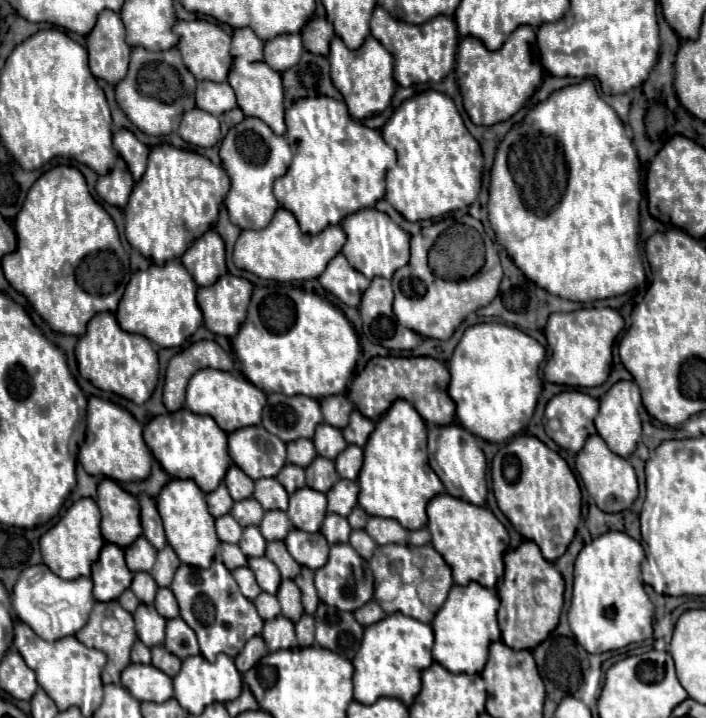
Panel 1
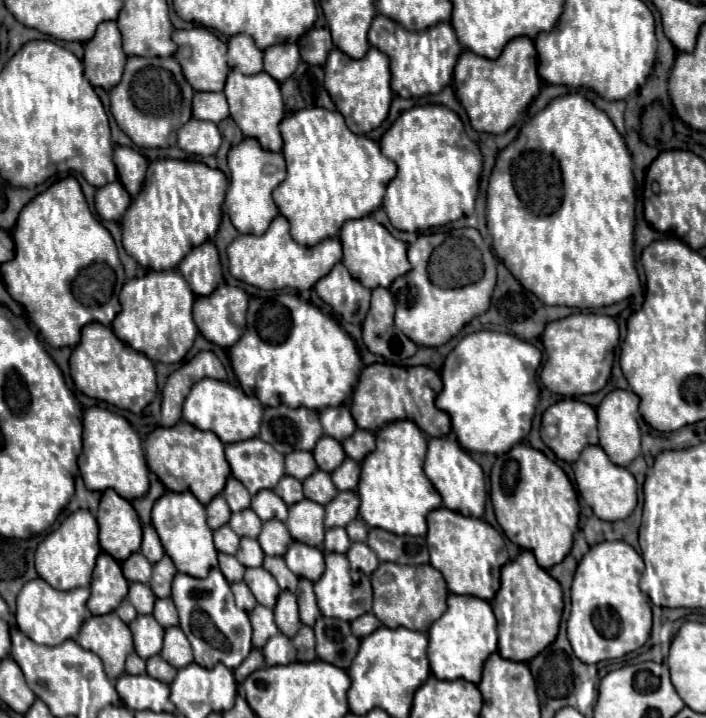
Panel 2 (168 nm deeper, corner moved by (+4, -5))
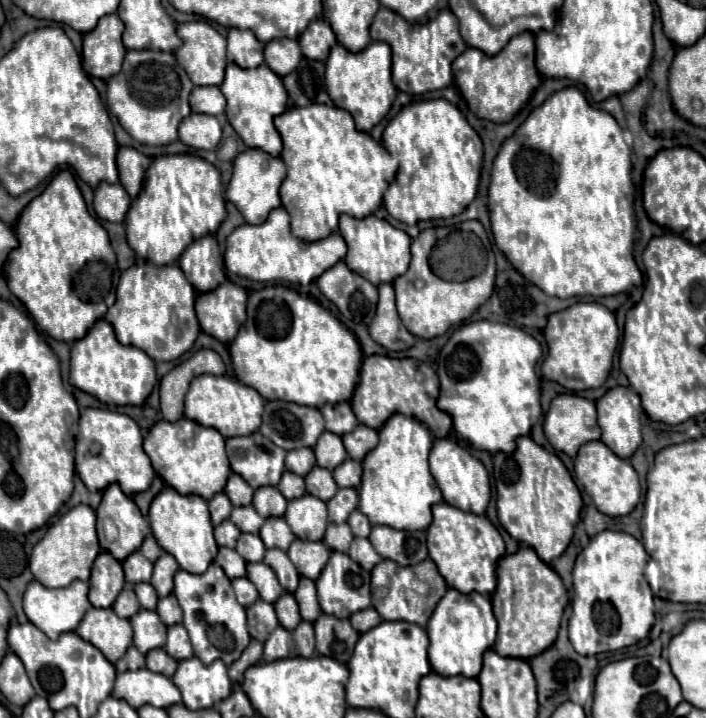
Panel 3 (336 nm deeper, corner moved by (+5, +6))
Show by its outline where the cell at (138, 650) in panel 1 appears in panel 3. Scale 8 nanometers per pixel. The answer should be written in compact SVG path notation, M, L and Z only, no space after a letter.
M131 646L125 656L115 664L117 672L125 672L125 670L139 670L139 668L145 668L145 656L135 648Z

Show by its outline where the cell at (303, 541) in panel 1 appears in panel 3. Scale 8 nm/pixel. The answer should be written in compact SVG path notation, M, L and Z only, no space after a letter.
M297 538L293 540L287 554L291 556L295 568L299 568L301 576L311 576L311 580L317 580L323 564L327 564L327 556L331 554L331 550L323 542L309 542Z

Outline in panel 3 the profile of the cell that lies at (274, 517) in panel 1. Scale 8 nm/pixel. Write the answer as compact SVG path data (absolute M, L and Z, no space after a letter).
M267 518L263 528L259 530L259 536L267 548L281 550L287 550L291 546L291 540L295 540L295 534L283 518Z

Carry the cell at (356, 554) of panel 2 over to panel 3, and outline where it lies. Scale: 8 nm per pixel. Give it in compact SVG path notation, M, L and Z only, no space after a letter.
M355 538L355 540L351 542L349 556L351 556L361 568L367 568L367 570L373 570L373 566L383 560L383 558L375 552L375 548L371 546L371 542L369 542L367 538Z

